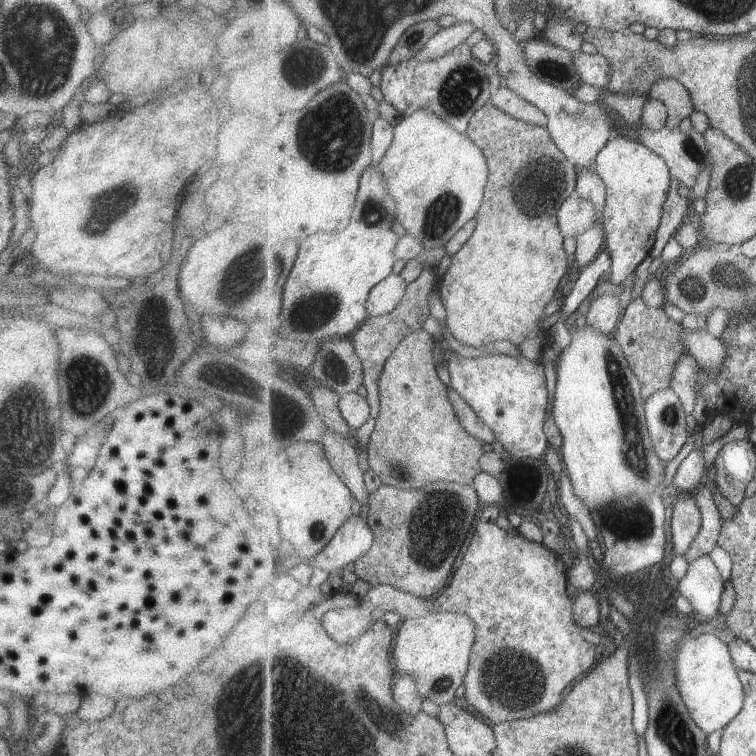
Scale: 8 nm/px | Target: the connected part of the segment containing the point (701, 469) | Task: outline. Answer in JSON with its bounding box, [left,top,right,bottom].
[672,445,707,492]

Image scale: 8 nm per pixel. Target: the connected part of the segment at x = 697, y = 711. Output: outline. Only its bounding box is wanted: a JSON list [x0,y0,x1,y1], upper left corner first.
[675,633,745,734]

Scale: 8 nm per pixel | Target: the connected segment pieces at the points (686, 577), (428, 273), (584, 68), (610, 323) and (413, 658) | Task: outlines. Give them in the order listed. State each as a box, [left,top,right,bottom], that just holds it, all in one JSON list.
[[675,554,725,618],[351,264,437,451],[573,51,611,88],[586,294,623,335],[392,611,475,706]]

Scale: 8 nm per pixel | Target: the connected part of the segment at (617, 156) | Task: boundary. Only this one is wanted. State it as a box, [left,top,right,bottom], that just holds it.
[595,134,673,284]

